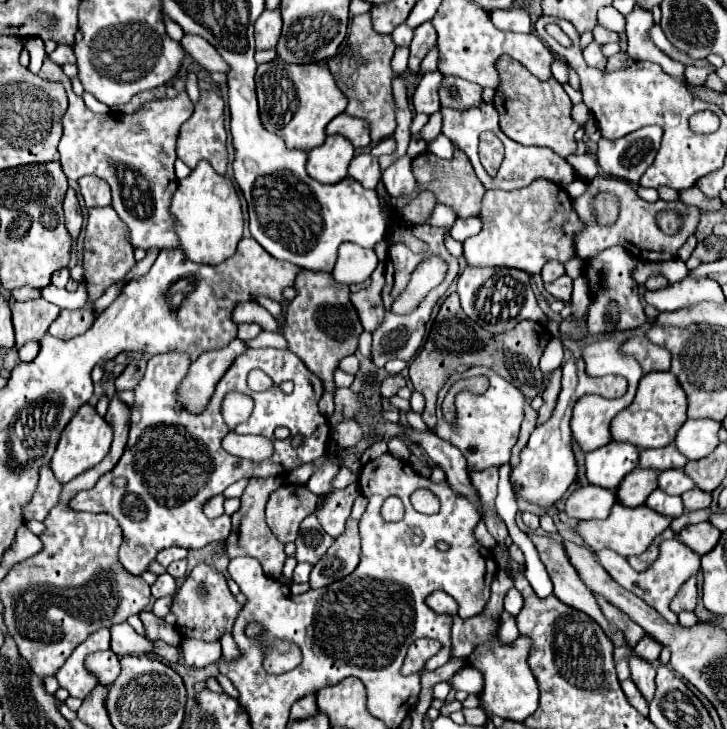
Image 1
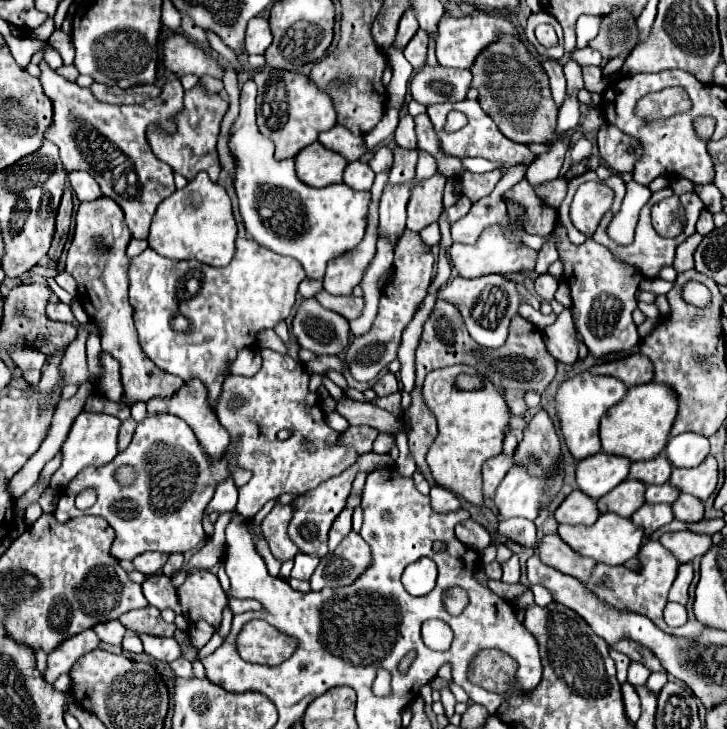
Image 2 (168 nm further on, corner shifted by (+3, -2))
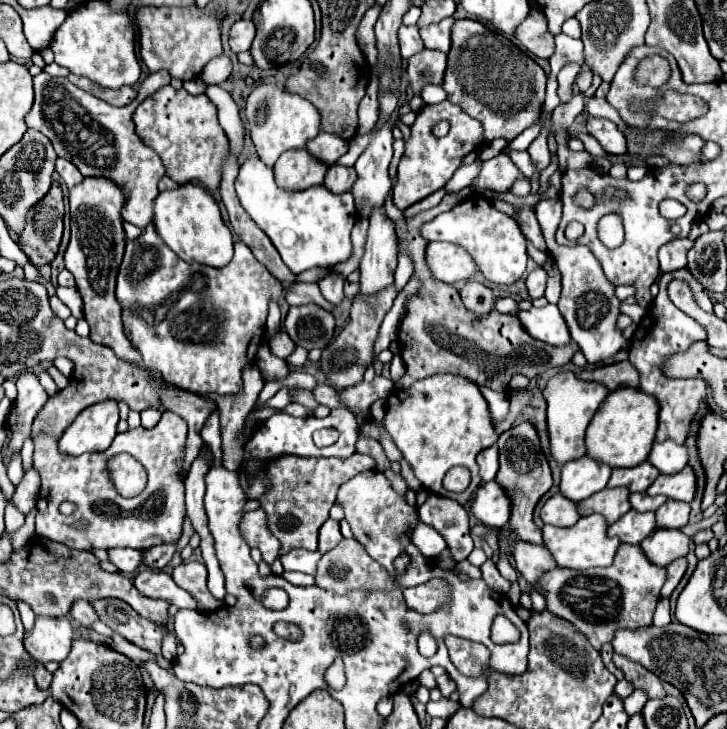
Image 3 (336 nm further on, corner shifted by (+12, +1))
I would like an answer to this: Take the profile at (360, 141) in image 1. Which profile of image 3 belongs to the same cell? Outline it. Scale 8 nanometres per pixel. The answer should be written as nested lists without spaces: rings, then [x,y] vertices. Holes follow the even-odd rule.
[[[320,131],[312,141],[308,141],[306,149],[316,159],[320,159],[320,161],[324,161],[328,165],[334,165],[348,151],[348,143],[342,137],[336,137],[334,133]]]

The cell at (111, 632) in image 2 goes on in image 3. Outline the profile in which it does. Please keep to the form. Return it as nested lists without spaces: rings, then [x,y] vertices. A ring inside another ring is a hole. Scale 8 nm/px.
[[[76,601],[76,603],[72,605],[70,615],[72,615],[80,625],[84,625],[84,627],[92,627],[92,625],[98,621],[96,611],[94,611],[92,605],[88,605],[86,601]]]

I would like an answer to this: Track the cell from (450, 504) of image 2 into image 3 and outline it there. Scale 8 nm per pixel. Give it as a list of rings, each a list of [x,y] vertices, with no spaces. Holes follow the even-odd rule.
[[[428,495],[428,499],[418,507],[422,523],[440,531],[448,543],[454,561],[464,561],[474,549],[468,525],[468,511],[448,497]]]

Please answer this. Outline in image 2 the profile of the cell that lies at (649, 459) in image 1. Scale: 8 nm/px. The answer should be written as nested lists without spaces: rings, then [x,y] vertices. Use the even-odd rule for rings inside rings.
[[[659,454],[653,460],[643,460],[643,462],[633,462],[629,470],[629,480],[639,480],[643,484],[665,484],[671,476],[671,464],[669,460]]]

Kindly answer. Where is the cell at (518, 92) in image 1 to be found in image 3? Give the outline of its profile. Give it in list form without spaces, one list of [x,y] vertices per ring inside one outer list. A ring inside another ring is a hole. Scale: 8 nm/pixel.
[[[462,19],[452,27],[452,49],[448,53],[448,69],[442,87],[448,93],[448,101],[460,105],[470,117],[484,125],[486,141],[498,137],[512,141],[538,121],[544,103],[546,73],[504,35],[476,19]]]

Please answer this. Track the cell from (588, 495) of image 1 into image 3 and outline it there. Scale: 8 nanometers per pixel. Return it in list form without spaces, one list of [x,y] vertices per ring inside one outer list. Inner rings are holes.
[[[554,493],[542,507],[540,517],[544,523],[556,525],[556,527],[570,527],[580,519],[580,513],[576,509],[576,503],[566,499],[562,493]]]

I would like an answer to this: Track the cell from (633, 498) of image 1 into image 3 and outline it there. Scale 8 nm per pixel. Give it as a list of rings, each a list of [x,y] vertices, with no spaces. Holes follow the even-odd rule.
[[[606,487],[598,493],[594,493],[592,497],[584,499],[578,503],[578,513],[580,515],[592,515],[592,513],[600,513],[606,517],[606,521],[612,525],[614,521],[618,521],[626,511],[632,509],[632,505],[628,505],[628,489],[624,487]]]

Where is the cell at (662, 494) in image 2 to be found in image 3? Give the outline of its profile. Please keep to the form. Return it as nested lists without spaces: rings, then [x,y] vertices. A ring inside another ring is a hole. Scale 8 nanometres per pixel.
[[[632,493],[630,495],[632,509],[636,509],[636,511],[656,511],[664,501],[666,501],[664,495],[660,495],[660,497],[652,497],[648,493]]]

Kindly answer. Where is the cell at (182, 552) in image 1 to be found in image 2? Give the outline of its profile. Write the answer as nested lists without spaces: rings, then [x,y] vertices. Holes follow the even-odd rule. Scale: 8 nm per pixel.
[[[143,552],[143,554],[139,554],[139,556],[133,558],[133,566],[141,574],[151,576],[151,574],[157,574],[163,568],[163,564],[165,564],[167,558],[169,556],[165,556],[163,552]]]

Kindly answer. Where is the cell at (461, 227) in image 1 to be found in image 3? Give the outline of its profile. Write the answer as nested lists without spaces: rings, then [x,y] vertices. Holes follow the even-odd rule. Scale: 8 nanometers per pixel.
[[[474,193],[450,211],[440,213],[434,221],[422,225],[420,233],[428,241],[450,241],[464,247],[476,259],[482,275],[492,283],[512,285],[526,269],[526,237],[518,223],[510,215],[494,209],[490,201],[482,201],[482,195]]]

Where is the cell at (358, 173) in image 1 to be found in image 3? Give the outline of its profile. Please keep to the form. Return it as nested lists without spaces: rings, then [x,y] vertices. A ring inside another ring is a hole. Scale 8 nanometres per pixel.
[[[332,165],[328,167],[326,179],[324,179],[324,187],[330,189],[332,193],[344,193],[350,191],[352,185],[356,181],[356,171],[354,167],[344,167],[344,165]]]

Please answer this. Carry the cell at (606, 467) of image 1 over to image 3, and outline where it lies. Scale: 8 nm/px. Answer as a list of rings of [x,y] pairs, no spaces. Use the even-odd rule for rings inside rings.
[[[588,455],[568,461],[562,467],[562,481],[560,481],[560,493],[572,501],[582,501],[594,495],[596,491],[604,489],[610,479],[612,467],[606,463],[600,463]]]

